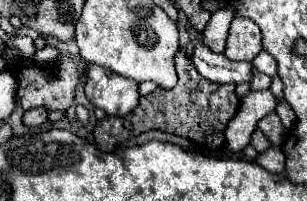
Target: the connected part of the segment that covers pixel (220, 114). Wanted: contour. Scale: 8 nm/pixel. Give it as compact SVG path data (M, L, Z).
M184 49L176 53L176 67L178 67L178 83L174 89L156 89L146 97L140 97L140 103L134 111L130 111L126 117L106 117L96 123L94 127L94 143L96 147L106 153L120 147L130 137L136 137L150 129L160 129L166 133L174 133L180 137L188 137L200 147L220 149L224 145L224 129L228 121L236 115L240 101L234 91L234 85L222 85L222 83L208 83L196 67L192 67L192 59L186 55Z

